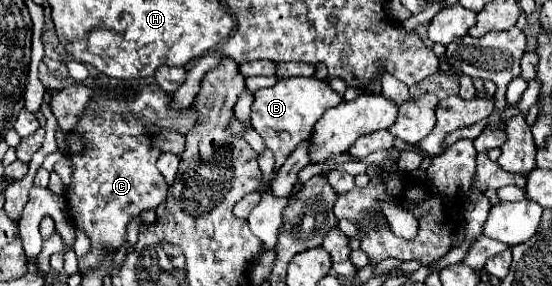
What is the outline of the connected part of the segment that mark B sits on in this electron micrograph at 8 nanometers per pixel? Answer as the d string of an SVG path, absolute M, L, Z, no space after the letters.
M281 78L271 88L261 88L255 92L255 100L251 106L251 126L265 140L265 146L275 154L275 174L279 166L287 160L287 156L295 150L295 146L307 138L311 138L317 120L333 106L339 106L343 98L331 90L325 80L317 78Z

